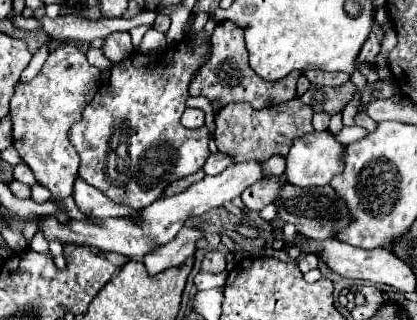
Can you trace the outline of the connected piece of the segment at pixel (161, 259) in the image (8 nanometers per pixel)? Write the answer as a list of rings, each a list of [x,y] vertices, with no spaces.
[[[181,228],[177,238],[165,246],[161,246],[161,250],[155,250],[153,254],[149,254],[149,258],[143,258],[143,264],[147,266],[149,274],[157,274],[165,268],[171,266],[181,266],[181,262],[185,262],[189,256],[195,254],[195,244],[197,240],[201,240],[205,234],[199,228]]]

